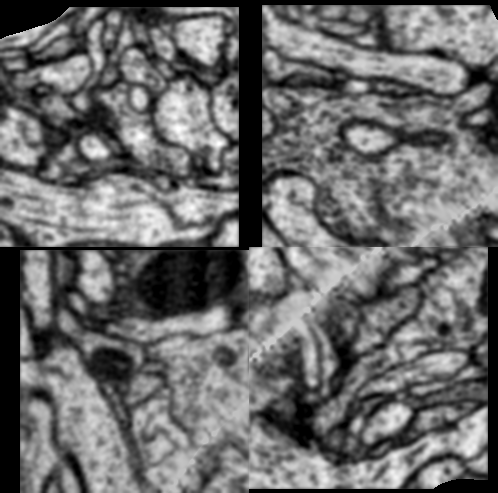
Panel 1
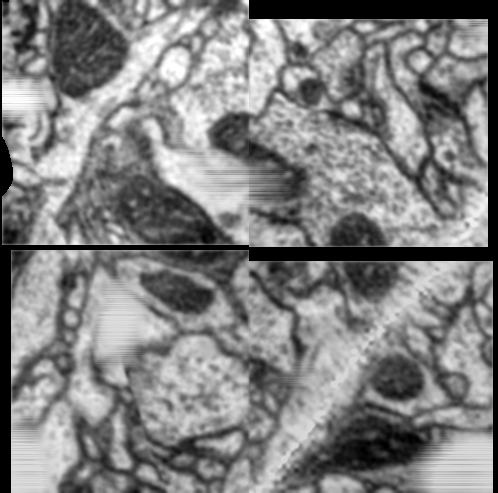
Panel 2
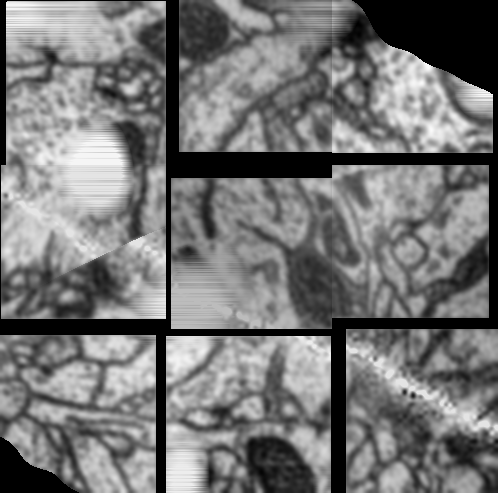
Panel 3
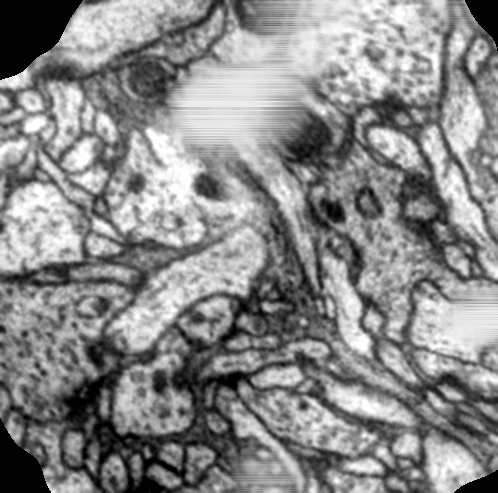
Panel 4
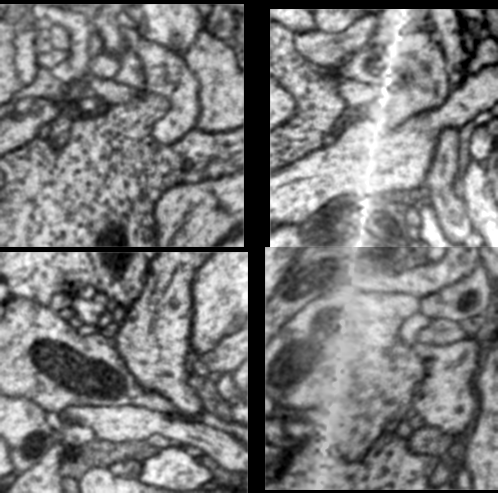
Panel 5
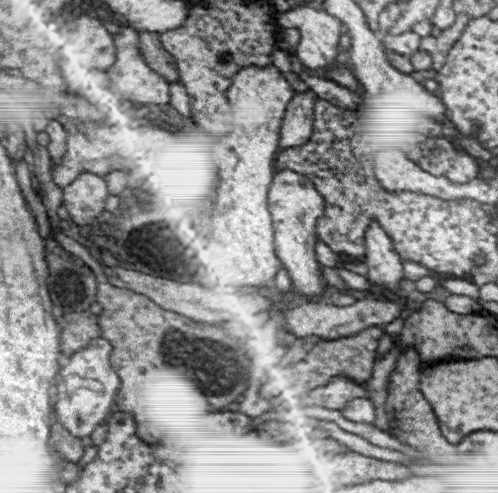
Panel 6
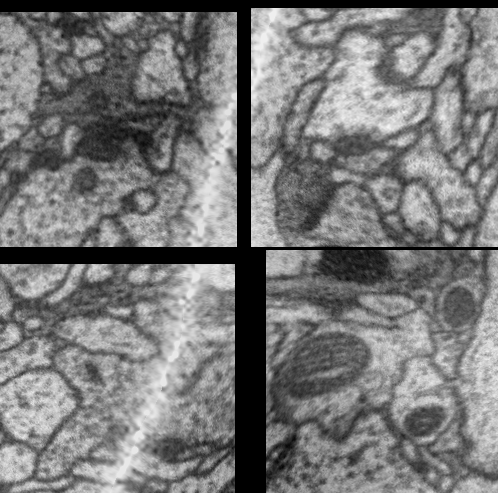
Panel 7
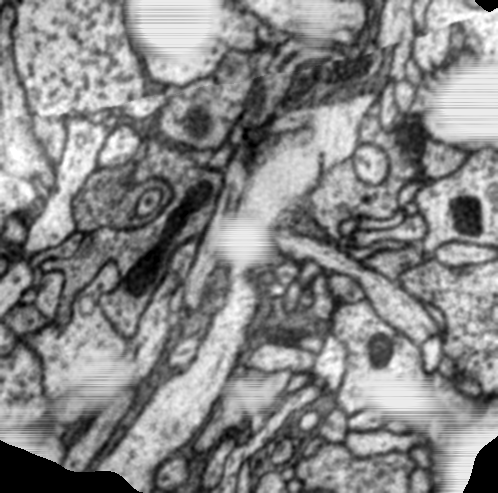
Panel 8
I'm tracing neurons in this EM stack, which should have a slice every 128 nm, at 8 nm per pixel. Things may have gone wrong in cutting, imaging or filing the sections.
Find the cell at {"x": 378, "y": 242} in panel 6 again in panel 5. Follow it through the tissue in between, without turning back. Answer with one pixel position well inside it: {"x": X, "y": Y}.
{"x": 87, "y": 313}

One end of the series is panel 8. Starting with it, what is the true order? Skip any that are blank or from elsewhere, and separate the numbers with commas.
8, 4, 7, 6, 1, 5, 3, 2

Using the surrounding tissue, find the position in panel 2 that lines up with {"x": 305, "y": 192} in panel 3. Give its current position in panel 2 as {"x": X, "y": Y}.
{"x": 231, "y": 356}

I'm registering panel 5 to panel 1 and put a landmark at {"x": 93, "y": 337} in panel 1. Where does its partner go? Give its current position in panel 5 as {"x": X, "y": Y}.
{"x": 468, "y": 267}

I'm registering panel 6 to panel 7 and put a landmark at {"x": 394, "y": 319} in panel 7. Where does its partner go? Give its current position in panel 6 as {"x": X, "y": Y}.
{"x": 134, "y": 303}

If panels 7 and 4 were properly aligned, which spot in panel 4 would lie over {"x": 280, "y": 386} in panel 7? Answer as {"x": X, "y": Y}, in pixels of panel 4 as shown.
{"x": 349, "y": 158}

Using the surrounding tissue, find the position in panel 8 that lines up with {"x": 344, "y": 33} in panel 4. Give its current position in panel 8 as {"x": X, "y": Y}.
{"x": 91, "y": 54}

